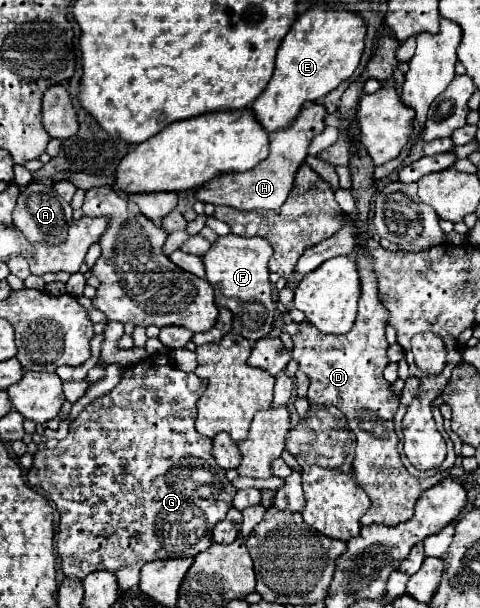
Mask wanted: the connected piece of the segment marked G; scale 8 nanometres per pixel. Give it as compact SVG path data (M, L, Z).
M149 356L141 362L137 362L137 366L131 366L133 370L125 370L125 374L121 376L121 382L103 398L93 400L69 426L69 434L65 440L61 440L57 444L55 450L39 450L33 458L33 466L27 474L29 484L33 486L41 486L49 498L55 502L59 516L61 516L61 526L59 526L59 534L57 534L57 554L61 556L61 568L63 574L67 578L79 578L83 580L89 572L95 570L109 570L119 588L121 590L129 590L131 586L139 584L139 570L143 564L153 562L153 560L167 560L167 558L193 558L199 552L207 550L211 546L211 530L213 526L225 518L225 514L229 512L235 492L237 488L227 480L225 470L217 466L215 458L213 458L213 440L205 438L201 434L197 434L195 430L195 418L197 418L197 400L201 398L201 394L205 392L207 382L197 378L195 374L187 374L181 372L179 368L175 368L165 356Z

